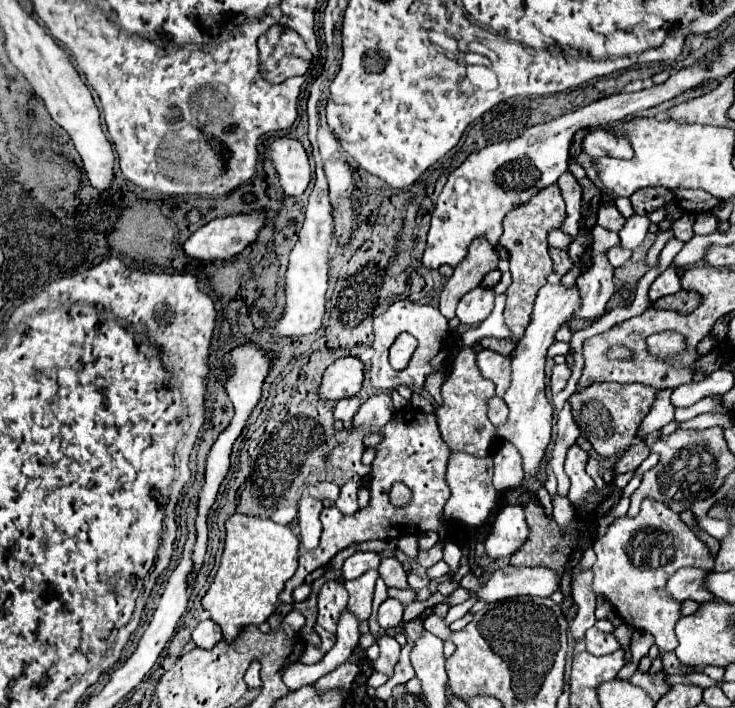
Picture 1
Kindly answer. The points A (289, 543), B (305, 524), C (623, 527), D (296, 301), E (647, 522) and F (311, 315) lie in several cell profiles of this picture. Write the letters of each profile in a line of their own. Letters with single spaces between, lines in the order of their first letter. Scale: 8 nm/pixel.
A
B
C E
D F

